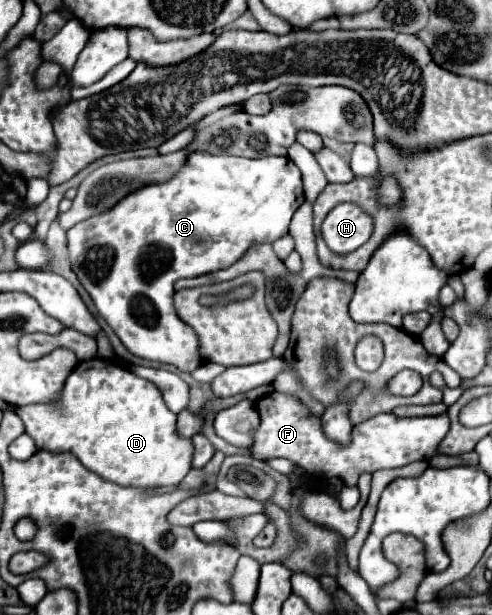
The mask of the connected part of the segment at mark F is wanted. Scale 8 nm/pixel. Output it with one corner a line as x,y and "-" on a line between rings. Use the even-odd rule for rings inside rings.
270,393
254,403
262,423
254,437
254,447
250,449
252,457
264,461
270,457
284,457
292,463
306,469
306,473
318,473
328,477
342,477
346,485
356,485
358,475
374,473
378,469
402,467
412,461
428,461
438,451
438,443
450,431
448,413
432,417
396,417
392,413
382,413
372,417
352,429
352,443
342,447
334,441
328,441
322,433
320,419
310,415
308,409
294,397
282,393

